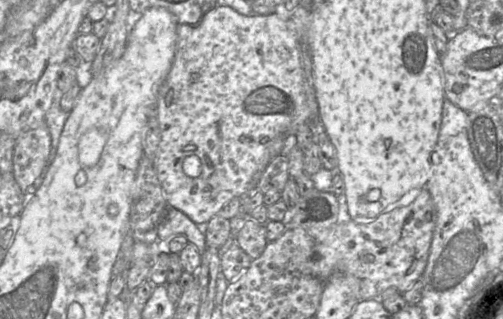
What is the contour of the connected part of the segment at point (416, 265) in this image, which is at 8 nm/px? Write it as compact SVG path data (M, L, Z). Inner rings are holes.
M422 188L416 199L408 205L397 205L366 223L338 222L315 237L313 273L322 282L334 273L344 272L360 281L360 300L379 299L386 291L406 292L422 276L429 257L433 233L437 222L437 208L427 188Z

